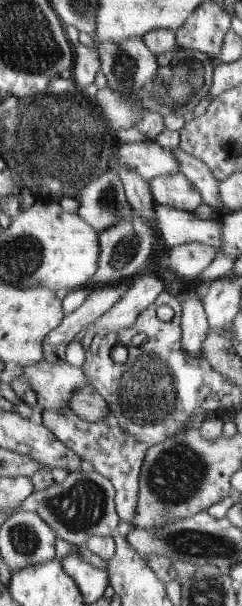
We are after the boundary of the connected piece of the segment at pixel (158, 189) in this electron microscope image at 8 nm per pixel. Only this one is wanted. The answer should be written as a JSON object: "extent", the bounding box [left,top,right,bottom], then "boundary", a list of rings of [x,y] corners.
{"extent":[149,173,203,213],"boundary":[[[181,173],[156,176],[149,183],[155,203],[194,213],[203,203],[200,190]]]}

